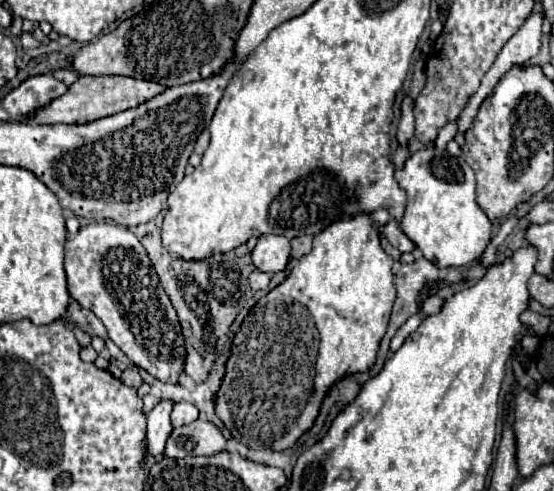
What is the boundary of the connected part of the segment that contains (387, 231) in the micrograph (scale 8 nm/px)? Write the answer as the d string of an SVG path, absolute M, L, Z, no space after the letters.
M389 220L389 224L383 228L383 234L391 242L391 246L395 246L399 252L413 252L415 250L415 244L403 234L403 230L399 228L399 222Z

